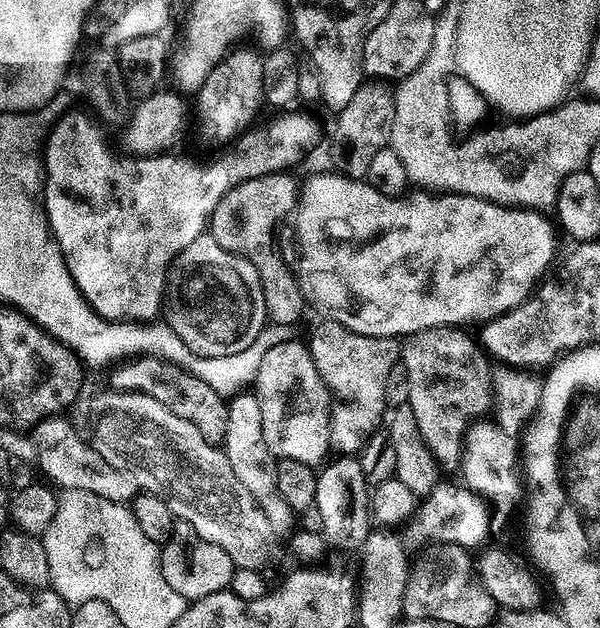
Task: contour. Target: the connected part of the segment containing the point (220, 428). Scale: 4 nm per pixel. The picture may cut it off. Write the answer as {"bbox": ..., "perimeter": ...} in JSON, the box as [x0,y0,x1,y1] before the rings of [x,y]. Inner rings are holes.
{"bbox":[110,357,228,447],"perimeter":[[[137,357],[135,360],[127,361],[114,371],[116,371],[115,374],[110,378],[111,387],[133,389],[139,393],[148,394],[156,400],[160,400],[160,404],[164,404],[164,408],[168,408],[168,412],[176,412],[176,416],[180,416],[180,420],[188,420],[188,424],[193,424],[200,432],[200,436],[204,436],[204,440],[208,440],[208,444],[221,447],[225,443],[228,432],[227,399],[220,397],[210,385],[204,384],[204,380],[200,380],[200,376],[192,376],[192,372],[171,362],[148,357]]]}

